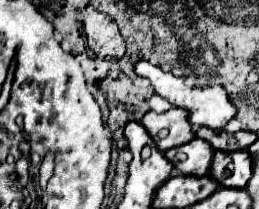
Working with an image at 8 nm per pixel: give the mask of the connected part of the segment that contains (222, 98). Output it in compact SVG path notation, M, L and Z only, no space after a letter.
M138 61L138 63L134 65L134 71L136 71L136 75L146 77L146 79L152 83L154 91L156 91L160 97L168 99L174 107L186 109L186 111L188 111L188 121L190 121L192 127L222 129L222 127L236 115L236 109L234 109L234 105L230 103L228 93L226 93L220 85L214 85L214 87L186 87L180 77L176 77L176 75L172 75L172 73L164 73L160 67L150 65L148 61Z

